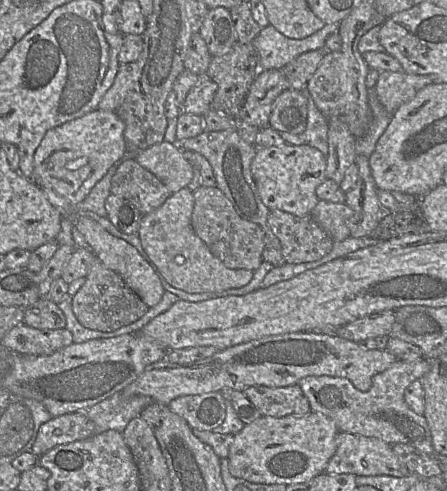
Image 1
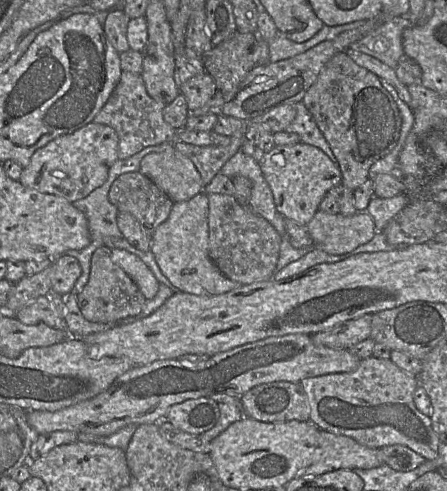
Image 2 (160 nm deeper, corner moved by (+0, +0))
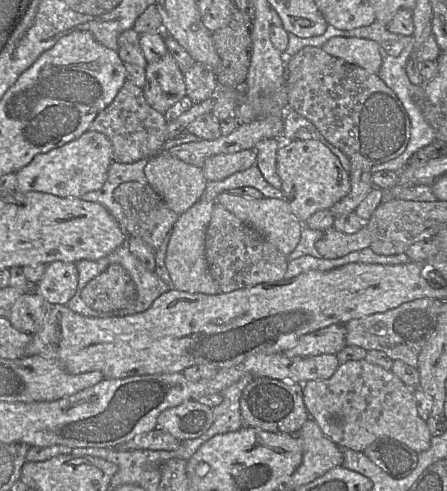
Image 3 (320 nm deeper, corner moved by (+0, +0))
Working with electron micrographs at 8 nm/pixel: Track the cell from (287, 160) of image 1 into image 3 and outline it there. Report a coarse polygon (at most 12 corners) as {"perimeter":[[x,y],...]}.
{"perimeter":[[313,138],[284,141],[276,168],[301,223],[331,209],[349,173]]}

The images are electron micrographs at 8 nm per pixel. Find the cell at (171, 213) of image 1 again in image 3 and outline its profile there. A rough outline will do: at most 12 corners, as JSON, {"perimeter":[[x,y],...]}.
{"perimeter":[[200,199],[171,229],[174,289],[221,293],[205,257],[215,203]]}

